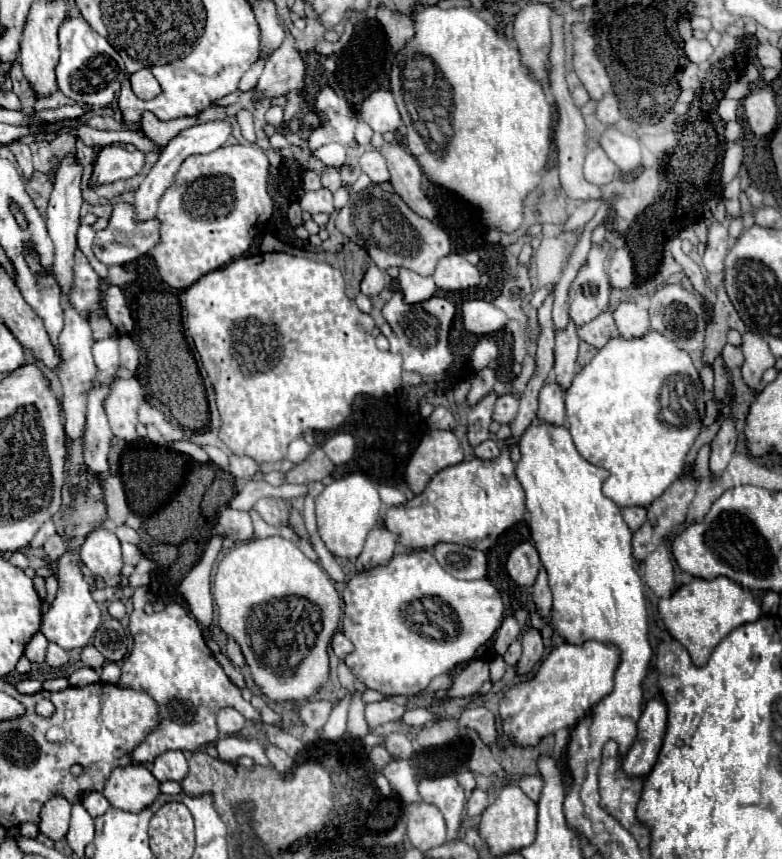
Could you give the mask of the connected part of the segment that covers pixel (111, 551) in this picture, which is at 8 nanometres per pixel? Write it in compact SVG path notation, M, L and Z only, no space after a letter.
M96 528L86 536L84 544L80 546L80 560L100 578L118 576L124 566L118 538L104 528Z

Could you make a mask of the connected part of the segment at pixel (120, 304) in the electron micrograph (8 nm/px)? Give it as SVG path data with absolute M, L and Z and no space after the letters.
M110 286L110 290L106 292L106 314L118 326L118 330L122 334L130 334L132 332L130 310L128 310L124 294L122 294L122 290L118 286Z

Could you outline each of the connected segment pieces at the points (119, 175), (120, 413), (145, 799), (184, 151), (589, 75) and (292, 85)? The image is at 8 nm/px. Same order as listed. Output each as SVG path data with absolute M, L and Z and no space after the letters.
M108 146L98 152L92 184L110 184L116 180L134 178L144 168L144 152L128 152L122 146Z
M136 378L130 380L114 380L110 384L110 394L104 400L104 410L116 438L126 442L134 442L136 434L136 410L144 402L144 388Z
M128 764L112 770L102 788L102 794L112 806L120 810L140 812L148 808L160 794L158 784L160 782L154 780L146 766Z
M214 120L214 122L204 122L204 124L198 124L198 126L192 126L192 128L186 128L182 130L160 154L158 162L154 164L154 168L150 170L150 174L144 178L144 182L140 184L140 188L136 190L136 210L138 210L138 218L150 218L150 216L156 216L156 208L158 208L158 200L162 196L162 192L172 184L174 180L174 174L178 172L180 164L192 156L192 154L208 154L216 148L220 148L222 144L226 144L228 136L232 136L232 124L228 120Z
M574 24L574 72L578 74L580 82L584 84L590 100L600 102L606 92L612 90L610 78L604 70L604 64L598 60L596 48L596 34L588 24Z
M286 30L282 46L266 60L264 72L258 80L258 96L276 98L284 96L290 90L302 90L306 78L306 64L296 48L296 40Z

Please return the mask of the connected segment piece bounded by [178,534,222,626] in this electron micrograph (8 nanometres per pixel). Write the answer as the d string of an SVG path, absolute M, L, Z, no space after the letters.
M214 534L206 546L202 560L186 574L186 578L182 580L182 584L178 588L178 592L188 602L192 616L202 626L210 626L212 614L214 614L212 594L210 594L210 572L212 572L212 564L216 560L220 548L222 548L222 538L220 538L220 534Z

